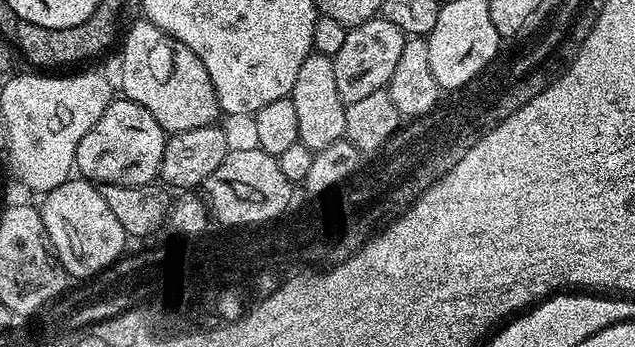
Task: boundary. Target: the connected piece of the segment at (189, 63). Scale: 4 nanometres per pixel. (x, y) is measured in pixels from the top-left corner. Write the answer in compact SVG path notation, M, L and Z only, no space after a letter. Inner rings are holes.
M140 18L125 36L123 33L122 44L123 40L124 49L120 52L120 84L118 80L119 91L120 88L124 91L121 92L123 99L133 100L139 106L145 107L168 134L198 130L207 124L216 124L221 119L220 103L214 94L210 74L206 74L206 66L202 66L194 50L182 46L182 42L178 42L173 36L167 36L161 28L154 26L146 18Z

